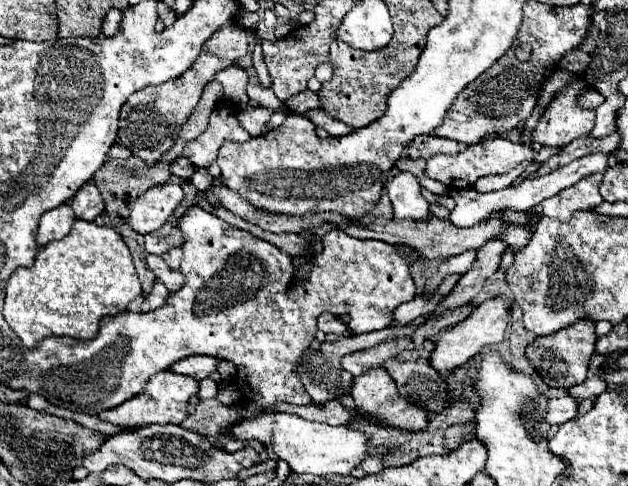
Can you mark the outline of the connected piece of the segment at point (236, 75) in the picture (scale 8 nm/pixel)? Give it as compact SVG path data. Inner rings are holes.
M229 66L218 72L214 78L222 84L224 97L227 100L240 106L248 104L249 97L246 93L248 74L246 70L237 66Z

